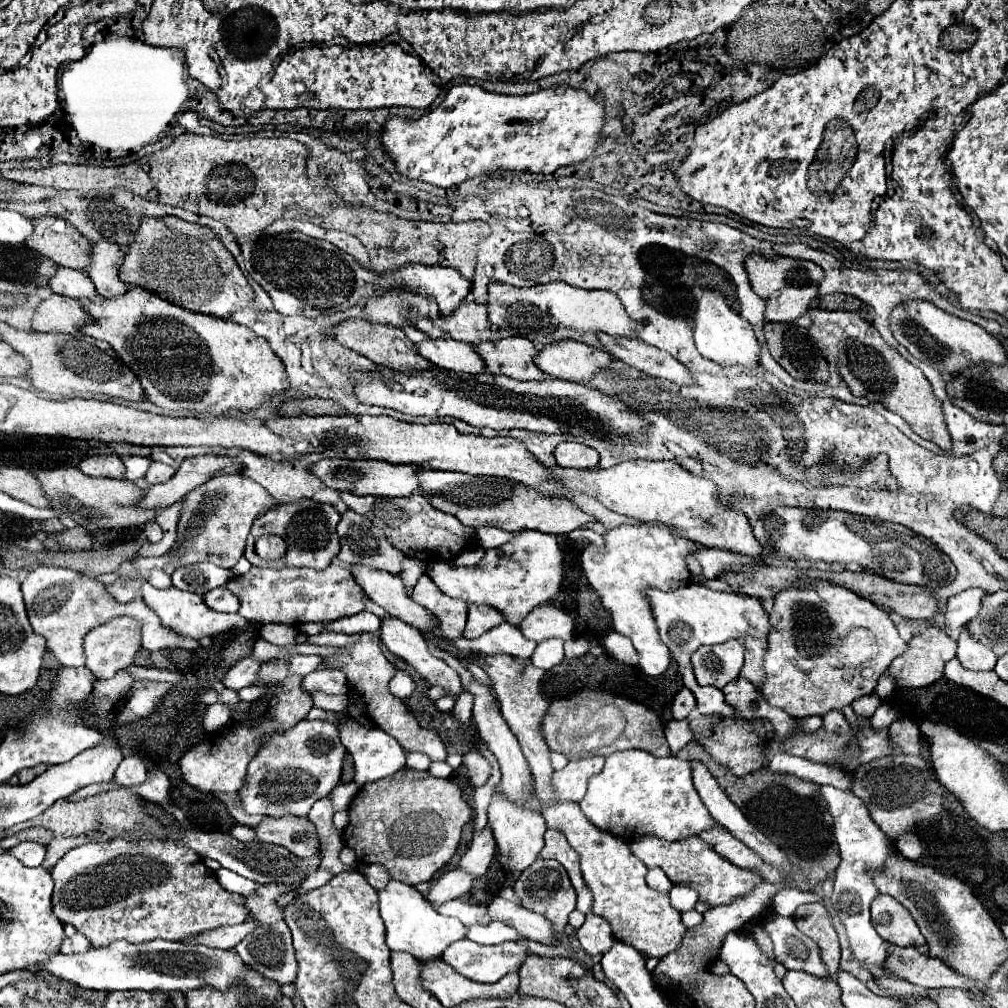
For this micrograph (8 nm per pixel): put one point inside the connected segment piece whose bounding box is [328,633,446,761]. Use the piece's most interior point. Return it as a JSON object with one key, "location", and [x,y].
{"location":[369,672]}

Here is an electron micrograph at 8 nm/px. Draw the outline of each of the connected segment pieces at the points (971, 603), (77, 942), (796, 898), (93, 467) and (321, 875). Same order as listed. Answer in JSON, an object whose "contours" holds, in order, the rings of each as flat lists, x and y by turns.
{"contours":[[[974,587,974,589,962,591,954,597,950,597,948,599,948,627,950,629,960,629,968,621,972,621,982,607,984,595,986,595,984,589]],[[74,933,72,937,66,937,62,941,60,951,66,953,66,955,68,953,82,953,82,951,86,951,86,947,90,947,90,941,82,933]],[[782,889,774,897,774,911,778,911,780,915,786,915,786,917,792,917,798,905,814,903,814,901,822,901,822,895,816,891,810,891,810,895,806,895,804,891,798,891,798,889]],[[90,455,78,463,78,469,90,477,124,477,124,463,118,455]],[[320,867,320,869,316,869,314,873,310,873,310,877,308,877,308,879,306,879,298,889,308,891,308,889,322,887,322,885,326,885,332,877,334,877,334,873,332,873,332,871,328,871,328,869,324,869,324,867]]]}

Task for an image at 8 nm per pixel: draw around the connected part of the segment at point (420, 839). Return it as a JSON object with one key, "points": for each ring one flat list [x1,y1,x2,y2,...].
{"points":[[406,767,386,779,366,783,352,801,348,815,350,825,342,831,342,839,346,847,356,851,356,859,366,865,384,865,390,877,406,885,418,885,430,881,436,871,440,871,452,859,460,843,462,827,472,817,472,809,462,799,462,791,452,778,432,777,428,771,416,771]]}

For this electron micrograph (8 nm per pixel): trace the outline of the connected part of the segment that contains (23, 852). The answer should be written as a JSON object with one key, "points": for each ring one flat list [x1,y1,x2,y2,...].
{"points":[[20,843,8,851,16,859,20,859,26,867,40,867,46,859,46,845,40,843]]}

